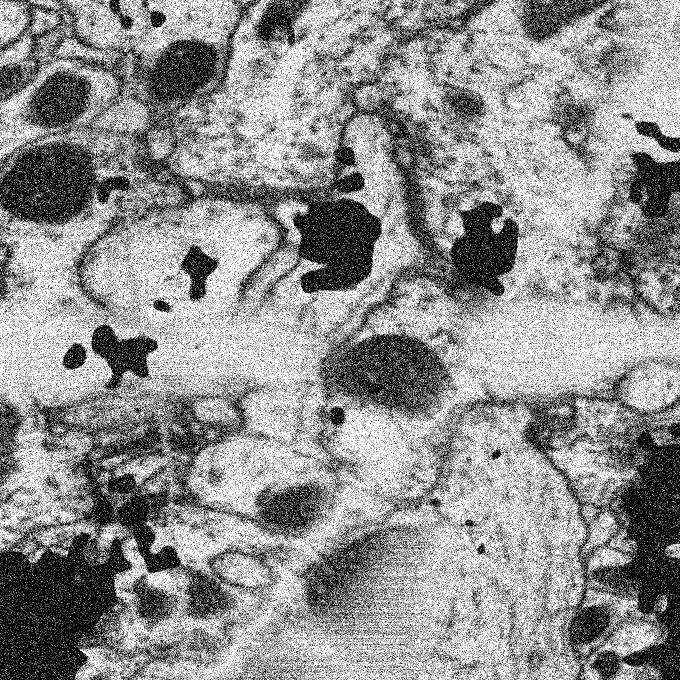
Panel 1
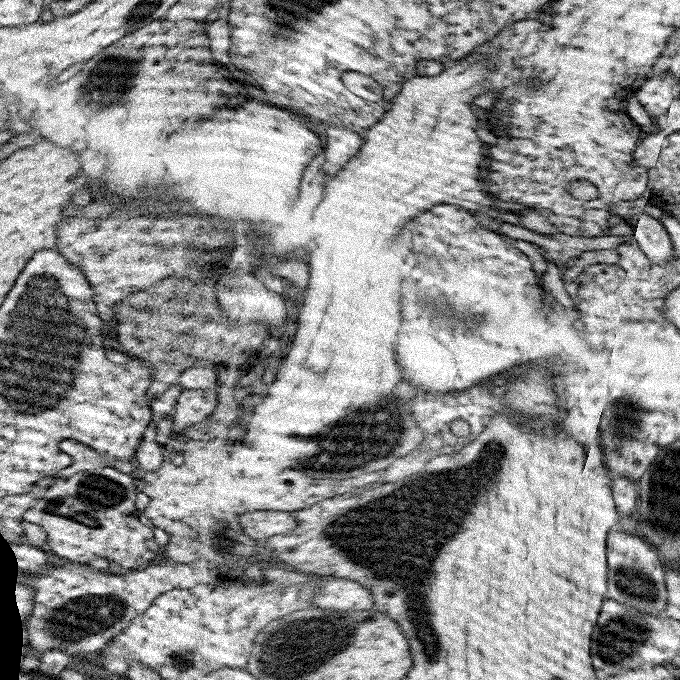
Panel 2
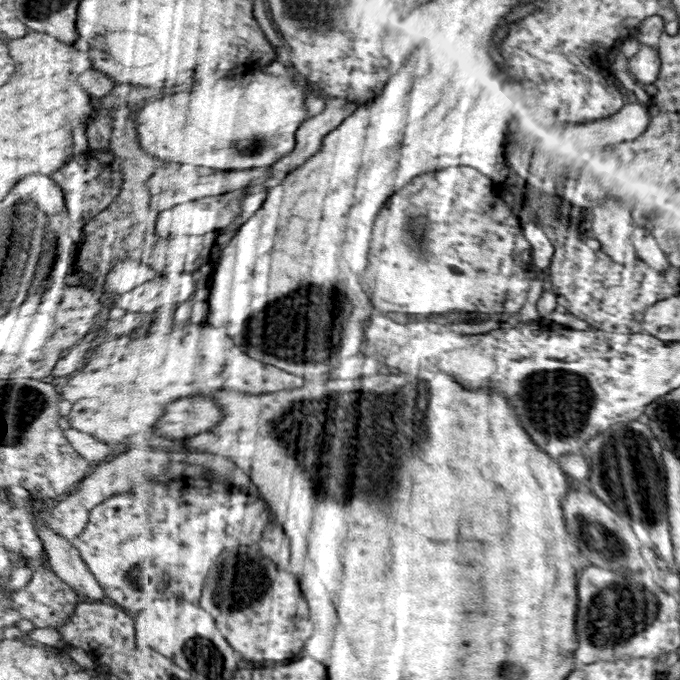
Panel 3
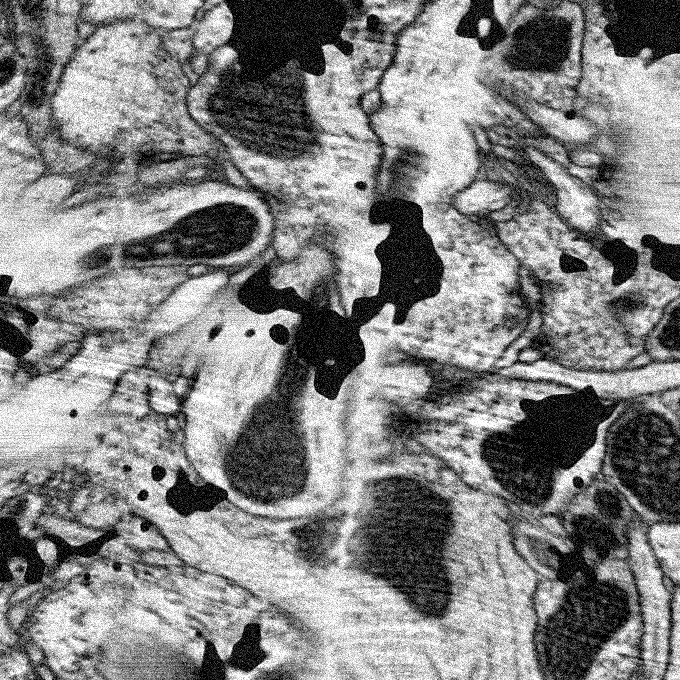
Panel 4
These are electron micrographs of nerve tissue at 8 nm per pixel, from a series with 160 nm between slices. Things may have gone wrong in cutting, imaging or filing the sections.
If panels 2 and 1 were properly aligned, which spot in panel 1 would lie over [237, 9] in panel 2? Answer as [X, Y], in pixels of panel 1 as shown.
[194, 112]

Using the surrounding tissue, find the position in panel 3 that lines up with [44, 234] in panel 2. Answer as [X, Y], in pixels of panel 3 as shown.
[38, 145]

